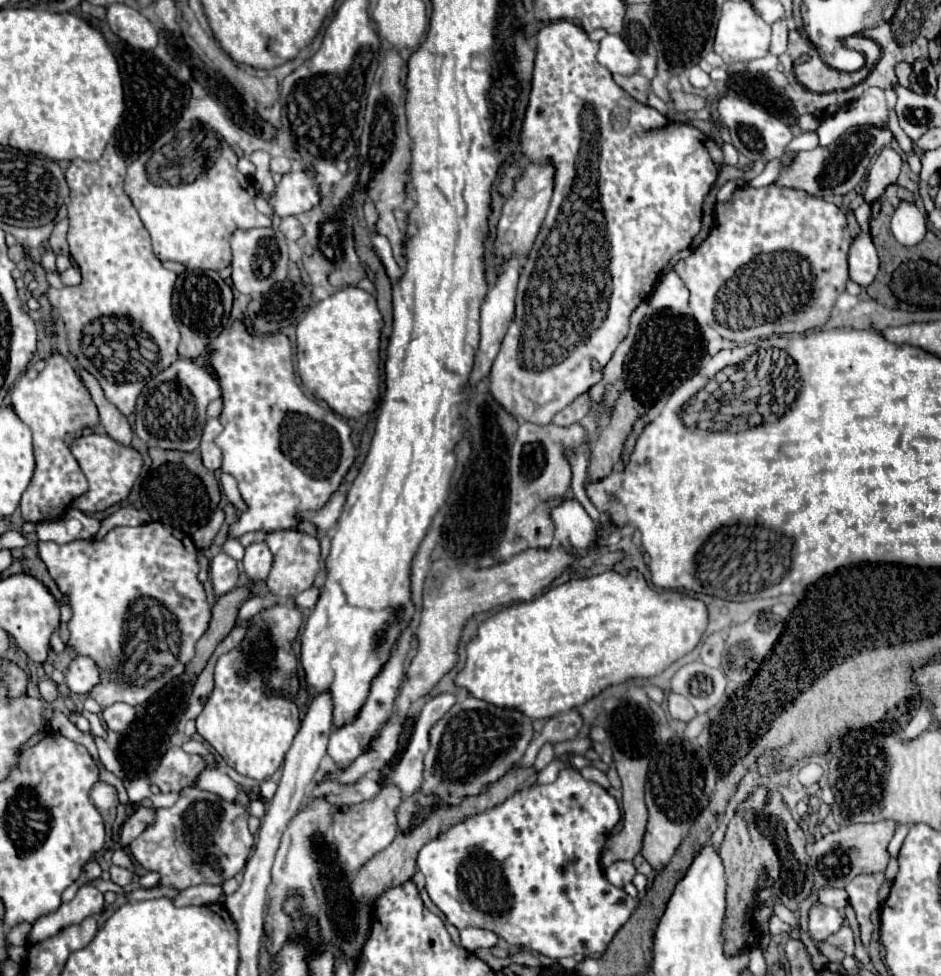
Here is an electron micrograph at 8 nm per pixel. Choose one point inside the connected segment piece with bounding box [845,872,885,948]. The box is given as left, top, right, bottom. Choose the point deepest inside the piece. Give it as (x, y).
(862, 890)

